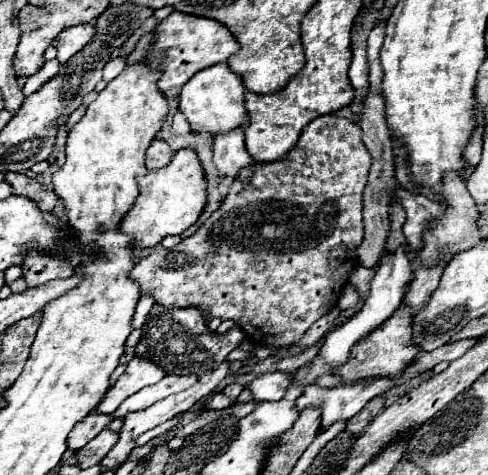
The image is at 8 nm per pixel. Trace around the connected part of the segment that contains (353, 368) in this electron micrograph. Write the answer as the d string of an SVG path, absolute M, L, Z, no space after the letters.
M402 305L402 309L396 311L396 315L392 315L380 329L372 331L368 337L364 337L364 341L358 341L352 347L352 355L348 359L348 363L344 367L340 367L340 371L336 371L344 381L354 381L354 379L362 379L362 377L384 377L384 379L392 379L392 377L400 377L400 373L404 373L404 369L414 361L414 357L418 357L422 349L416 349L416 345L412 345L412 315L410 309Z

